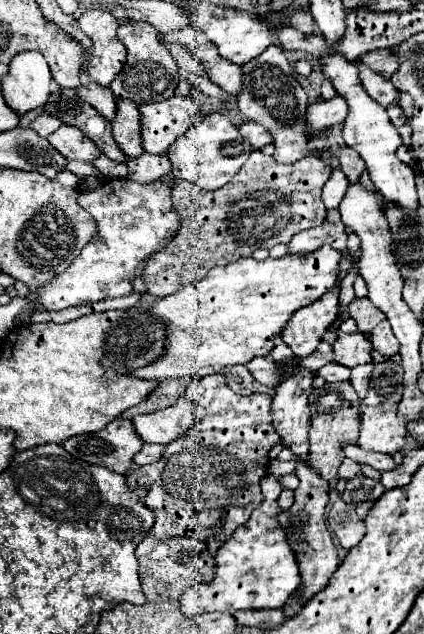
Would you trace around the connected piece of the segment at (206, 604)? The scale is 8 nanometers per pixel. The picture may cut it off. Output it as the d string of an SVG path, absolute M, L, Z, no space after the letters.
M268 474L261 480L260 487L262 505L252 511L248 523L238 527L232 537L216 551L216 575L212 583L188 587L180 595L180 609L184 615L200 617L210 611L234 613L238 609L276 609L282 607L302 583L296 553L292 551L284 529L276 521L276 517L282 513L278 507L282 490L279 478Z

